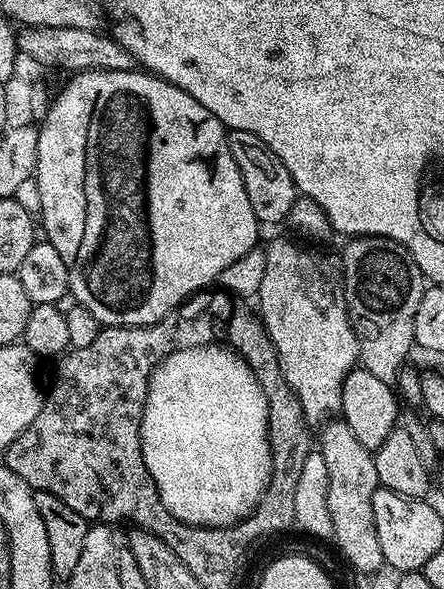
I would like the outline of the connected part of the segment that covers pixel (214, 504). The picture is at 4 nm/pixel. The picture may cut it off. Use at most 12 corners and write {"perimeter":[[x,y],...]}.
{"perimeter":[[236,350],[147,379],[141,455],[186,525],[251,514],[271,481],[264,382]]}

